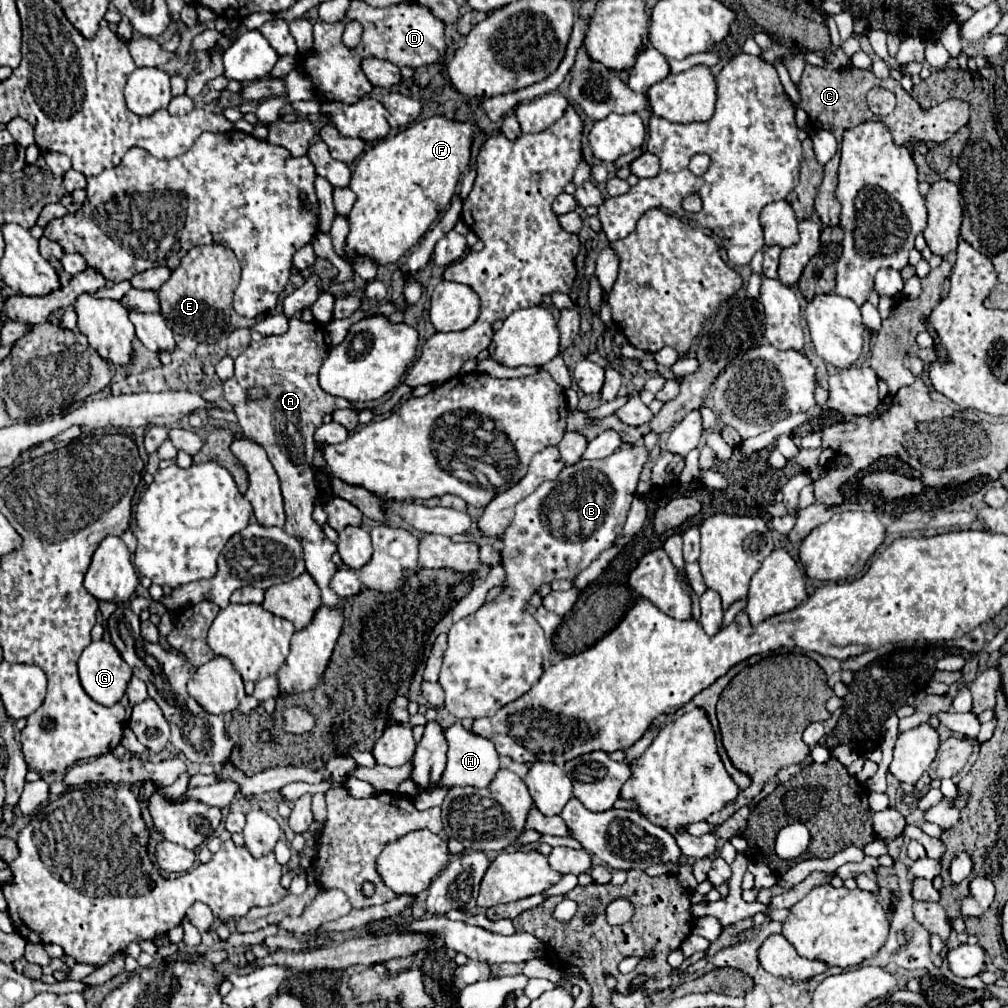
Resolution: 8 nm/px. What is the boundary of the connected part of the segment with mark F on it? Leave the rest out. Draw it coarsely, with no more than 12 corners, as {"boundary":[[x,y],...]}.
{"boundary":[[472,122],[376,142],[350,180],[348,256],[392,264],[450,206]]}

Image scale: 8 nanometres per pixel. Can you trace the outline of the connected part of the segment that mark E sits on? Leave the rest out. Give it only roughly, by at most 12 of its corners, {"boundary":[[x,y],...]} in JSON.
{"boundary":[[192,248],[158,292],[174,334],[214,344],[232,308],[240,262]]}

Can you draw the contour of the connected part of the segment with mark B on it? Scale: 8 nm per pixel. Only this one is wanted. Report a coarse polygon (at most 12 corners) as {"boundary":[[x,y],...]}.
{"boundary":[[642,446],[580,460],[516,506],[502,592],[448,632],[460,720],[526,694],[554,658],[528,602],[614,544]]}

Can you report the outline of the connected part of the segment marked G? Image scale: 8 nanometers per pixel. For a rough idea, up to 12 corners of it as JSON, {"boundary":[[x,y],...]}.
{"boundary":[[104,640],[84,648],[84,692],[102,706],[120,702],[132,670]]}

